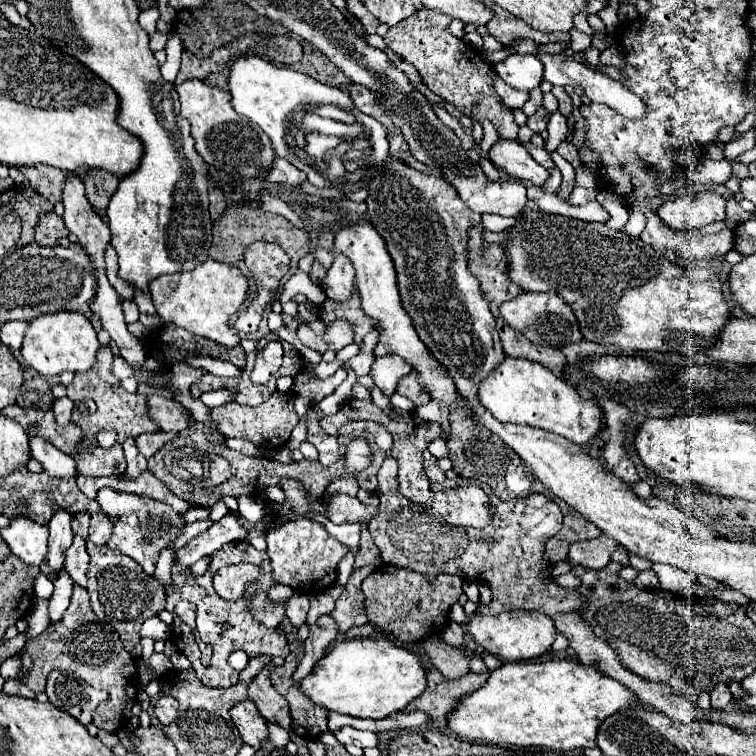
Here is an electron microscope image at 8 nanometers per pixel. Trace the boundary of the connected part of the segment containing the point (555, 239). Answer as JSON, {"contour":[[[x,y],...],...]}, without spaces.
{"contour":[[[541,210],[525,212],[519,216],[519,224],[513,226],[513,238],[507,240],[507,252],[511,258],[511,282],[529,292],[557,290],[557,294],[573,308],[587,340],[613,344],[623,352],[705,352],[719,340],[719,332],[723,332],[725,324],[733,320],[725,302],[723,282],[715,272],[709,272],[707,268],[681,268],[659,256],[643,240],[631,238],[605,224],[587,224]]]}

